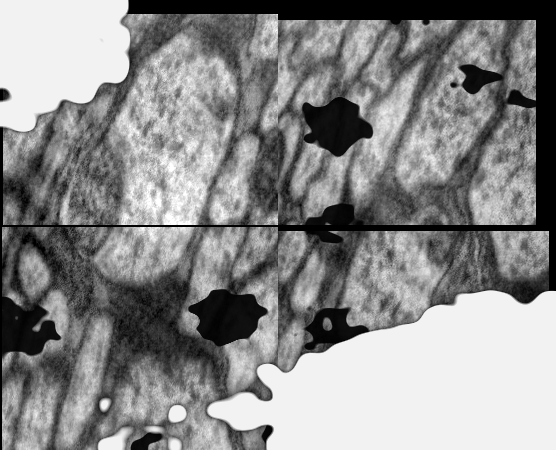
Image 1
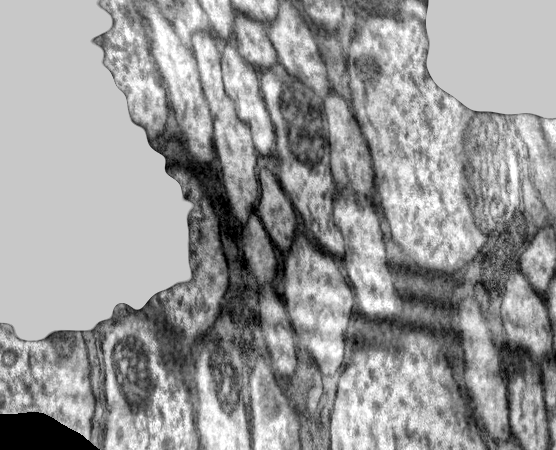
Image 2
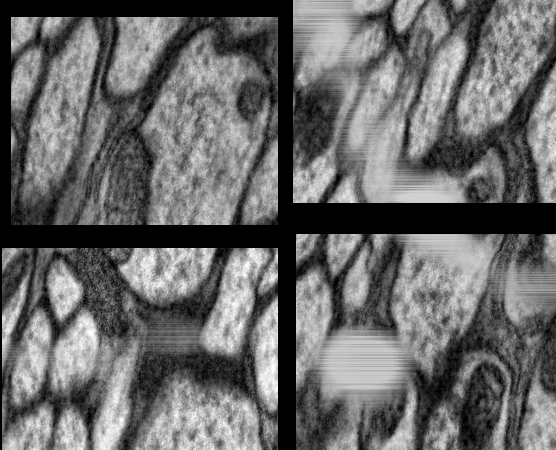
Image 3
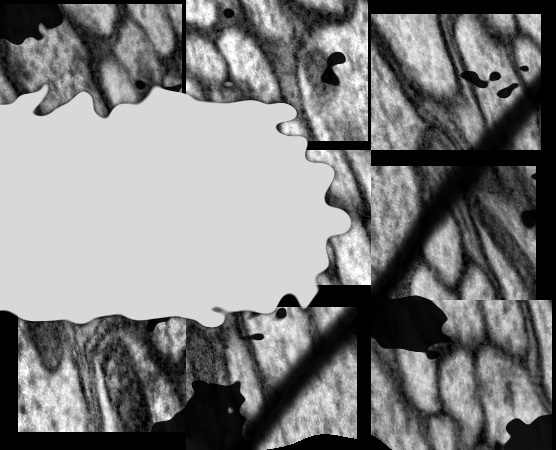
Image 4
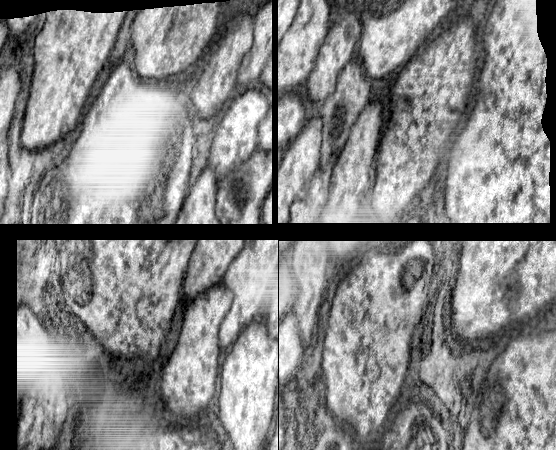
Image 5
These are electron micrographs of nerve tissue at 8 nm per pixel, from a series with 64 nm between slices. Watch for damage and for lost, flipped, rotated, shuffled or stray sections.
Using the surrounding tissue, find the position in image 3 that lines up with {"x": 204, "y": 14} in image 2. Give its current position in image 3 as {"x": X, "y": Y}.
{"x": 420, "y": 12}

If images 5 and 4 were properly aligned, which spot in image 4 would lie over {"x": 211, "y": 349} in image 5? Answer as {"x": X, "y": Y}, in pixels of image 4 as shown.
{"x": 343, "y": 273}

